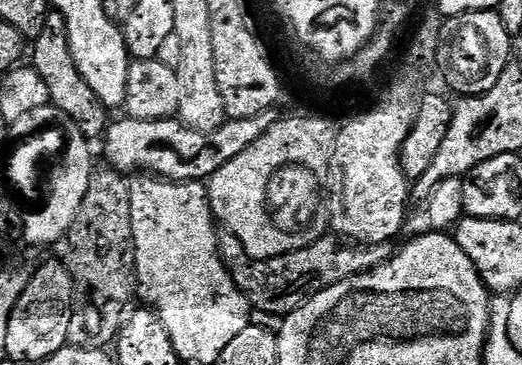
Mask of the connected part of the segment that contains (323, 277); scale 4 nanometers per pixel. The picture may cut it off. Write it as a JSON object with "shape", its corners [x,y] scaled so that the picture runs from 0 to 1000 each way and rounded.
{"shape":[[[427,636],[418,655],[418,696],[425,701],[433,740],[444,753],[452,786],[479,822],[481,849],[546,863],[573,847],[586,822],[684,748],[701,748],[747,712],[745,668],[667,677],[674,682],[625,682],[623,658],[611,655],[575,688],[546,693],[511,715],[494,715],[467,688],[452,644]]]}

